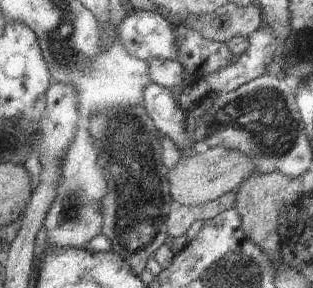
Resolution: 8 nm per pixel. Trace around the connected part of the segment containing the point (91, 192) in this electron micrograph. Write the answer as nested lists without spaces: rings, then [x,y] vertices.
[[[87,124],[81,125],[76,132],[74,144],[62,162],[62,180],[45,220],[48,246],[51,248],[86,248],[103,232],[104,212],[102,205],[108,196],[108,180],[98,164],[100,156]]]

